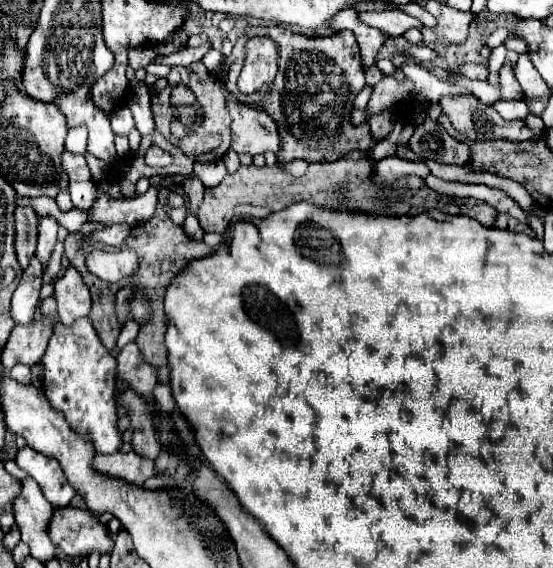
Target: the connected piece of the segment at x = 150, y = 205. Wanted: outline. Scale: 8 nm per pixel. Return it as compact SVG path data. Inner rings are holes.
M151 187L143 195L135 195L131 199L115 201L105 195L101 189L101 197L97 199L97 205L91 209L91 221L101 221L105 225L113 223L127 223L127 225L141 225L141 221L149 221L155 213L159 197L159 187Z

